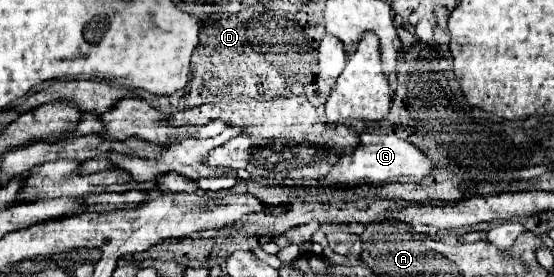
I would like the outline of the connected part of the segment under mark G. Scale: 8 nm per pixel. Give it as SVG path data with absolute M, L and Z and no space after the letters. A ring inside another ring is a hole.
M362 134L360 144L350 156L342 156L340 162L320 180L322 186L356 186L360 182L386 184L396 176L416 176L418 180L432 176L436 170L432 156L424 154L412 142L406 142L394 134Z

